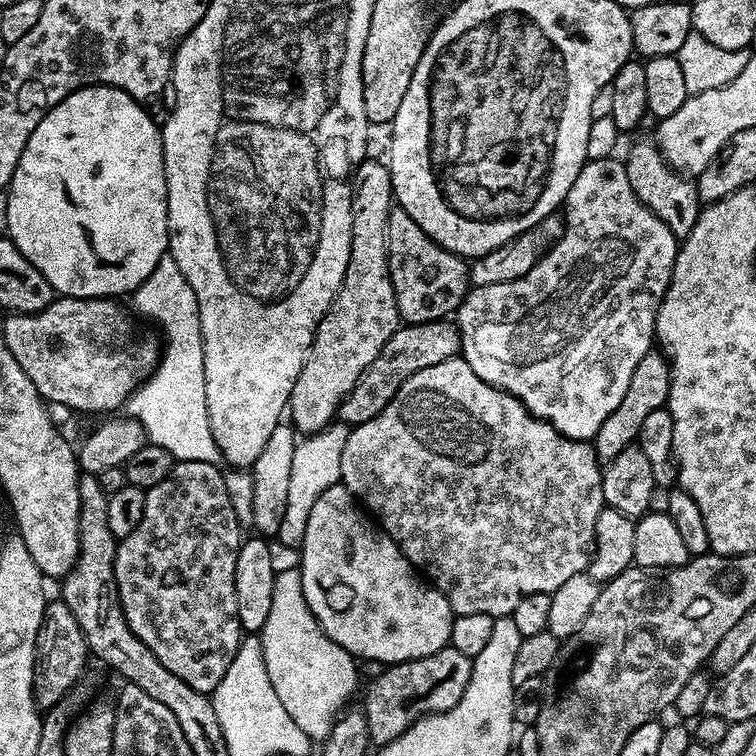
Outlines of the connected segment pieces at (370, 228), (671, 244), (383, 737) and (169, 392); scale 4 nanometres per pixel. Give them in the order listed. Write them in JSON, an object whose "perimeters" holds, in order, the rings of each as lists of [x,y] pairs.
{"perimeters":[[[[365,158],[356,165],[351,177],[352,241],[350,262],[338,294],[332,299],[328,313],[320,320],[302,374],[294,382],[294,390],[286,409],[290,424],[297,433],[321,432],[337,419],[340,403],[354,390],[360,375],[378,358],[382,346],[401,323],[394,286],[388,273],[388,235],[386,226],[394,206],[392,175],[383,159]]],[[[614,159],[588,160],[585,163],[584,169],[578,174],[574,186],[564,199],[561,234],[549,252],[537,262],[534,270],[530,270],[530,274],[526,274],[514,282],[502,282],[485,288],[473,287],[464,297],[464,301],[454,316],[454,323],[460,330],[462,358],[468,363],[470,370],[474,370],[474,374],[478,374],[478,378],[482,378],[482,382],[500,388],[503,392],[508,392],[514,398],[521,400],[532,416],[545,420],[550,426],[554,426],[554,430],[558,430],[571,440],[595,441],[602,422],[606,422],[606,418],[610,418],[610,414],[614,414],[614,410],[622,402],[622,398],[630,386],[630,378],[634,378],[634,370],[638,367],[638,362],[642,362],[642,358],[647,352],[653,351],[656,315],[668,289],[668,283],[672,277],[672,267],[676,261],[678,238],[666,226],[666,222],[658,219],[636,197],[626,178],[624,160]]],[[[449,646],[426,658],[387,665],[385,673],[367,685],[368,693],[362,705],[364,717],[368,719],[371,743],[383,746],[394,742],[394,738],[401,736],[423,716],[458,706],[458,702],[462,702],[462,694],[466,694],[466,686],[470,686],[472,662],[473,657],[461,654]]],[[[165,254],[158,266],[154,266],[150,278],[131,293],[131,300],[131,311],[137,317],[145,316],[157,324],[155,327],[162,333],[163,344],[160,363],[132,393],[126,405],[127,415],[143,426],[148,443],[162,446],[162,450],[172,455],[173,461],[193,460],[219,465],[222,457],[214,442],[206,410],[204,343],[198,298],[194,298],[194,290],[190,290],[186,274],[178,270],[178,262],[174,262],[170,254]]]]}

